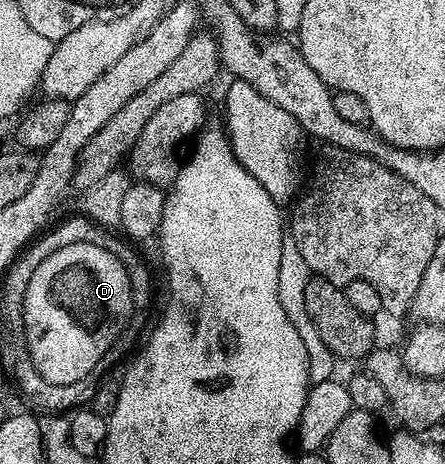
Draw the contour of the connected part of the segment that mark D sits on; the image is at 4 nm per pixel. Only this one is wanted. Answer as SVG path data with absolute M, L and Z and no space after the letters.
M71 243L71 247L59 247L59 251L55 251L55 255L43 259L43 263L39 263L39 267L35 267L35 271L31 275L31 283L27 283L27 295L23 303L23 319L25 320L25 343L29 348L31 363L35 365L39 375L43 375L43 379L47 379L47 383L66 385L88 377L98 368L104 353L111 348L113 341L130 324L130 317L133 316L133 313L133 292L129 282L129 272L125 270L123 263L119 263L119 259L115 259L115 255L111 255L111 251L107 251L103 247L95 247L95 243Z

